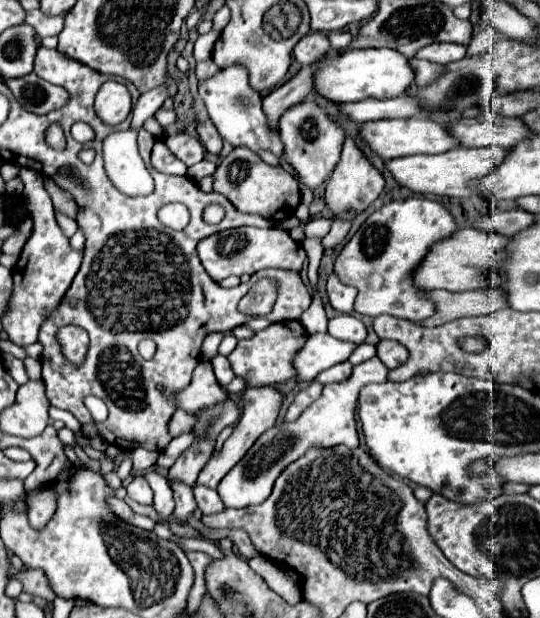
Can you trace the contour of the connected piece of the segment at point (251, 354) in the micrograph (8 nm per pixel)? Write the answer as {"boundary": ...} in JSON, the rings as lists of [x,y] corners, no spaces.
{"boundary":[[[299,321],[271,323],[267,329],[257,331],[253,337],[241,339],[227,359],[229,359],[231,369],[235,371],[235,375],[245,379],[247,387],[273,385],[273,383],[289,381],[289,379],[295,377],[295,373],[291,369],[291,357],[303,347],[305,341],[307,341],[307,331]]]}

